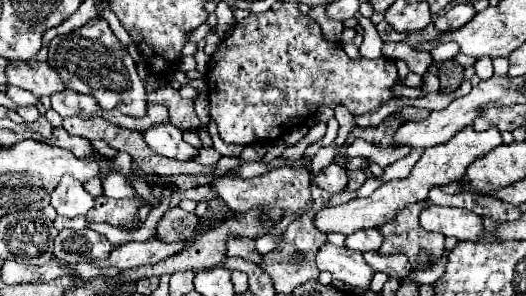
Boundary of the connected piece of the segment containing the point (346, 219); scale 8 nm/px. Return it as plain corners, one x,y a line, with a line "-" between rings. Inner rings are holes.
472,128
460,130
454,138
450,138
442,146
432,146
430,150
426,150
406,178
384,182
368,198
356,198
356,200
350,200
348,204
342,204
342,206
326,206
326,208
318,210
314,216
314,226
322,234
340,232
344,236
350,236
352,232
364,230
364,228
380,228
382,224
390,222
408,204
428,200
428,192
434,186
446,186
450,182
458,182
458,178
462,178
462,174
466,172
470,162
486,156
492,148
496,148
500,144
502,144
502,138
500,138
498,128
490,128
486,132
476,132

